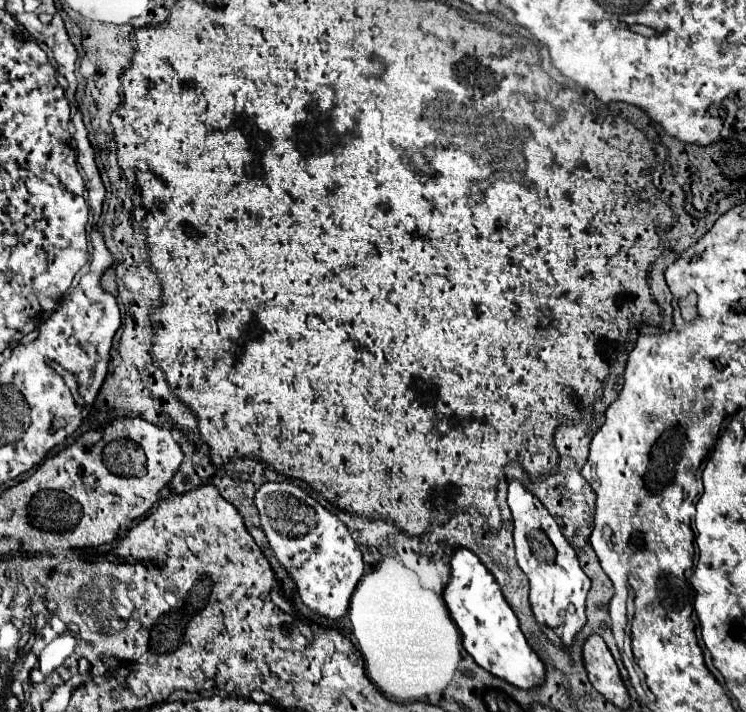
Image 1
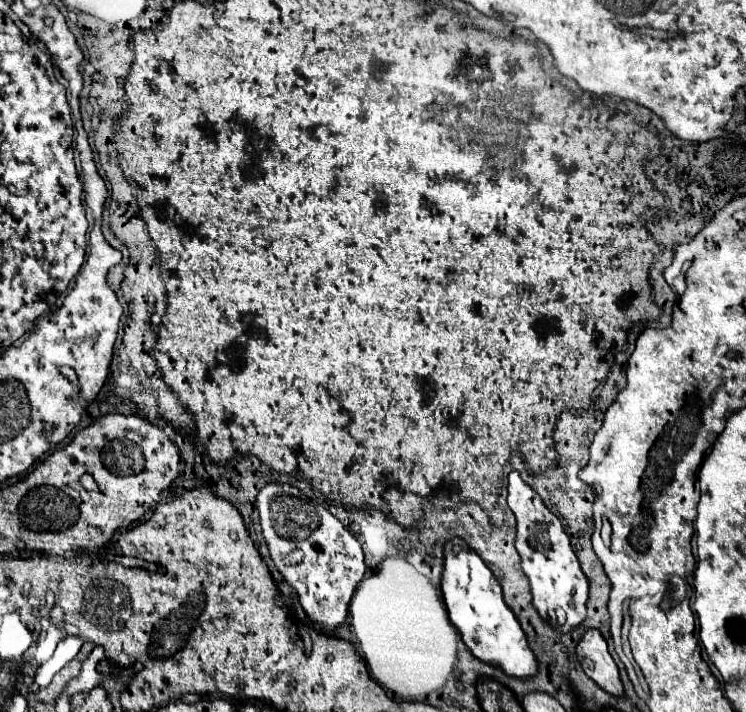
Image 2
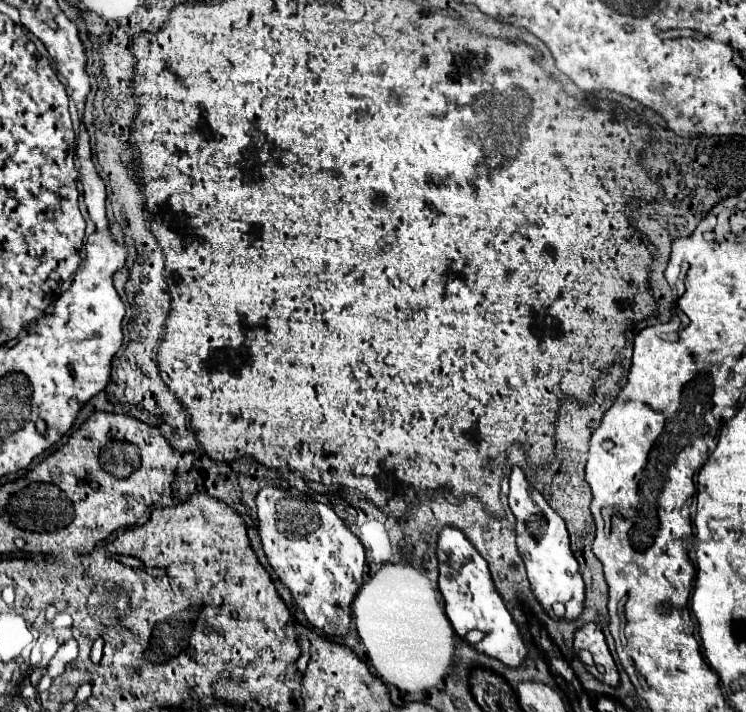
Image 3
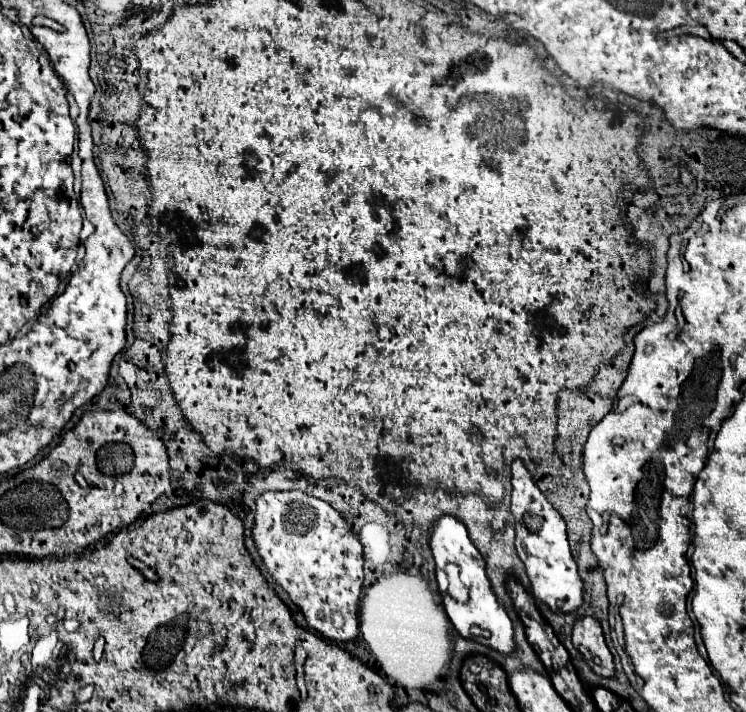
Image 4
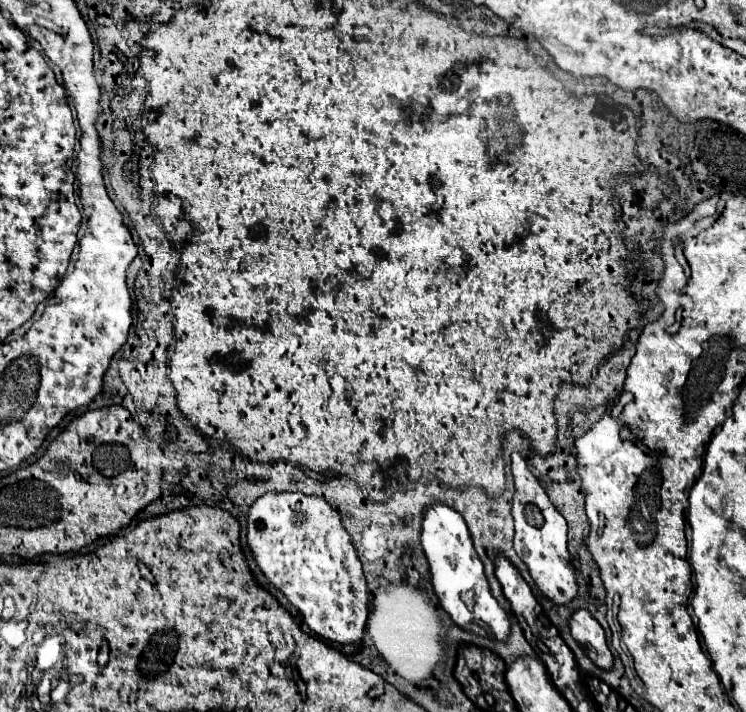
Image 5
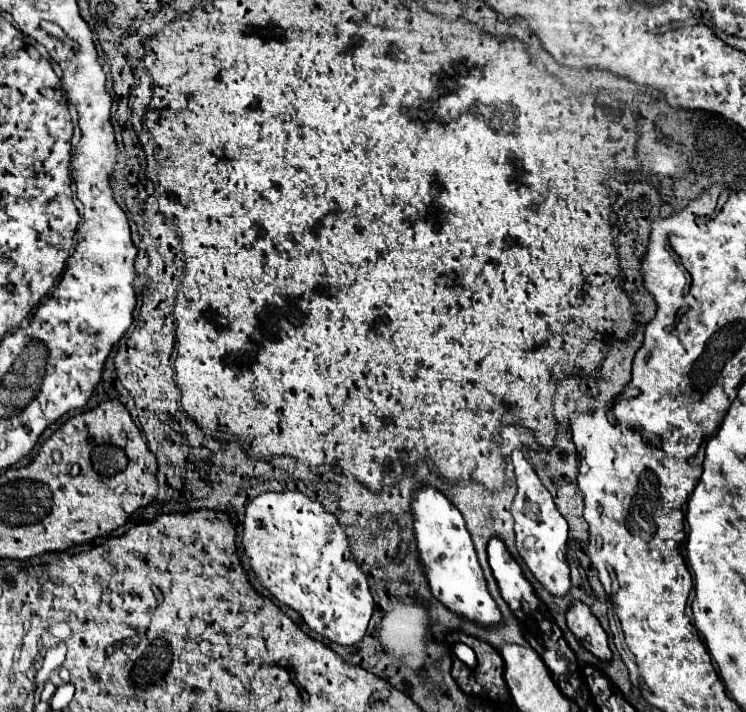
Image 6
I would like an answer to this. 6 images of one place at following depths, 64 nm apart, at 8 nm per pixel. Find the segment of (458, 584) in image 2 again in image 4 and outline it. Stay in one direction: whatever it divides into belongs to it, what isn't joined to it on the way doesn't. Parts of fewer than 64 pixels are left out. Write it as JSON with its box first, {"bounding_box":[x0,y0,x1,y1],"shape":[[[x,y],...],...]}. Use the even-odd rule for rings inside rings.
{"bounding_box":[428,514,514,652],"shape":[[[442,514],[440,518],[434,520],[432,530],[430,530],[430,538],[428,538],[428,546],[436,564],[436,580],[438,580],[438,590],[446,608],[446,614],[450,618],[450,622],[454,624],[454,628],[458,630],[460,636],[466,636],[466,632],[470,632],[470,628],[476,624],[482,630],[488,630],[490,636],[482,638],[482,644],[488,644],[490,648],[498,650],[498,652],[512,652],[514,650],[514,638],[512,638],[512,620],[508,616],[508,612],[498,604],[496,594],[490,586],[490,580],[484,572],[484,558],[480,556],[480,552],[476,550],[476,546],[472,544],[472,540],[468,538],[468,530],[466,526],[452,514]],[[446,564],[456,564],[460,568],[460,582],[470,590],[470,600],[466,604],[460,604],[458,600],[454,600],[448,594],[448,576],[446,576]]]}

